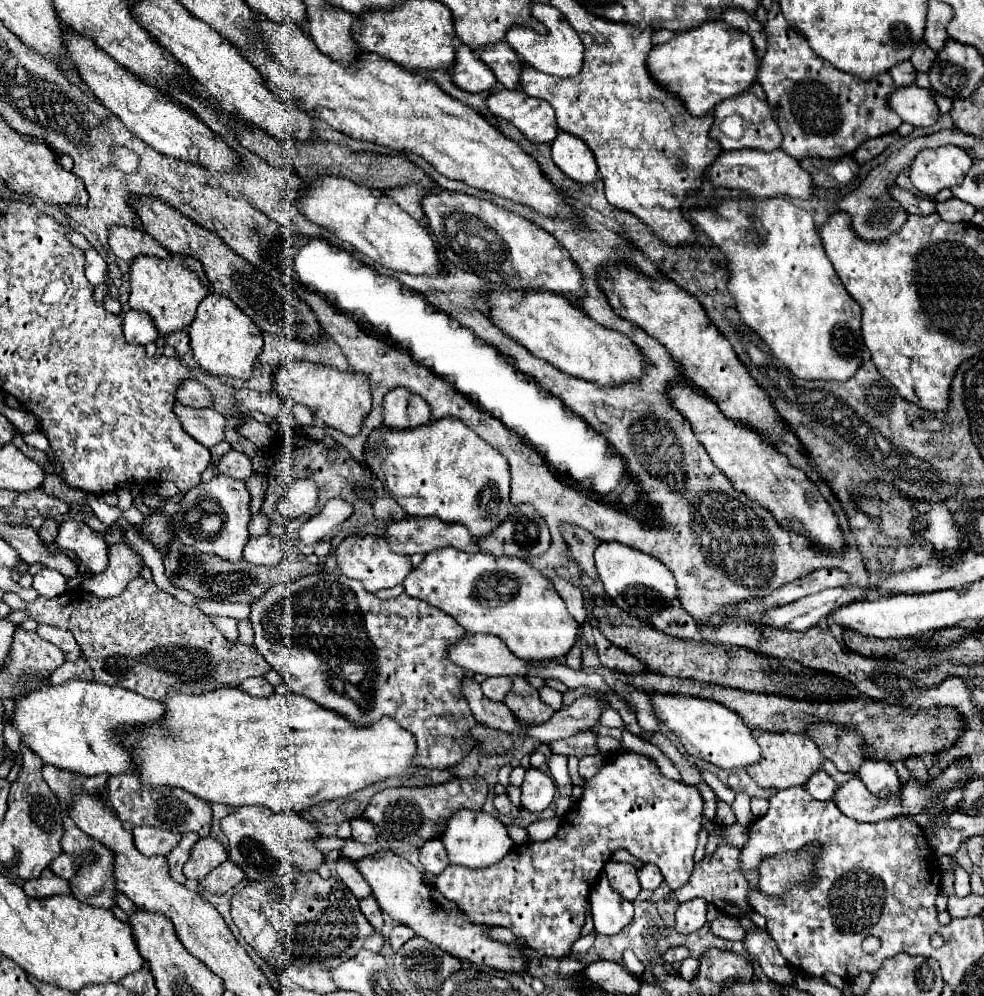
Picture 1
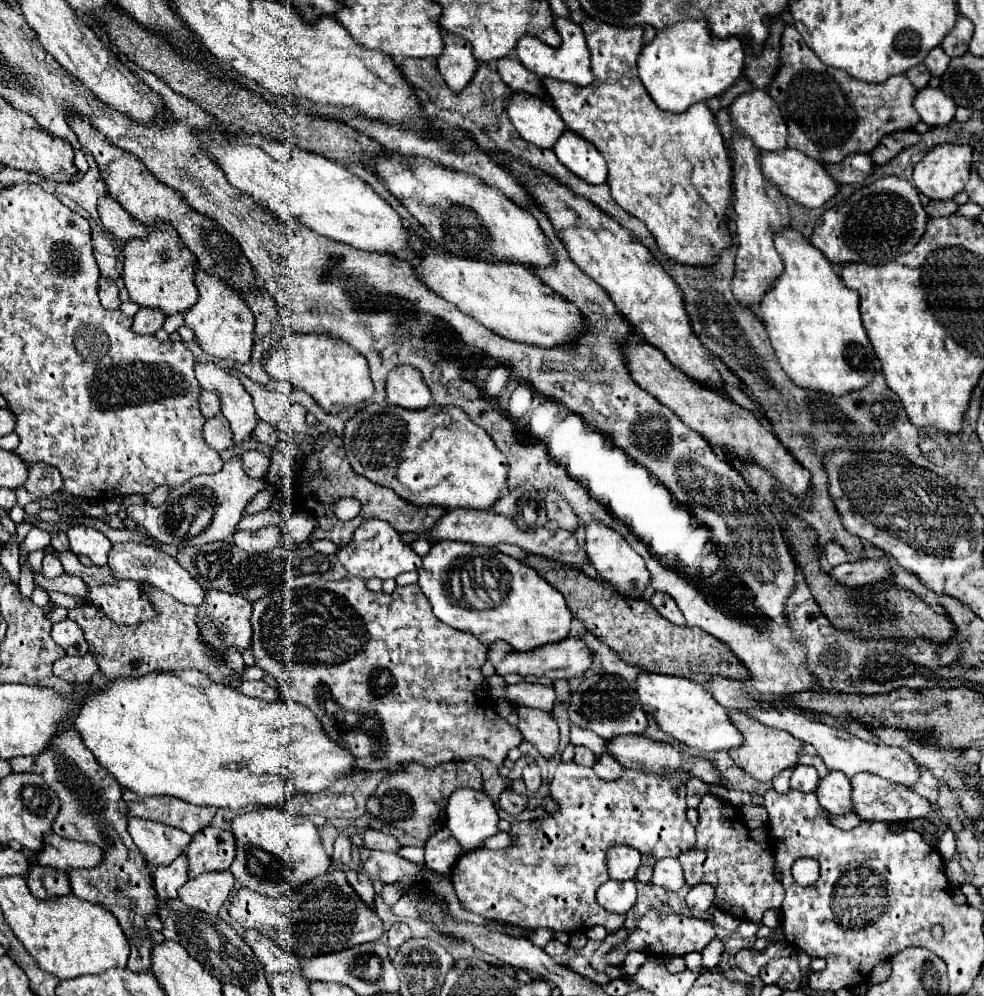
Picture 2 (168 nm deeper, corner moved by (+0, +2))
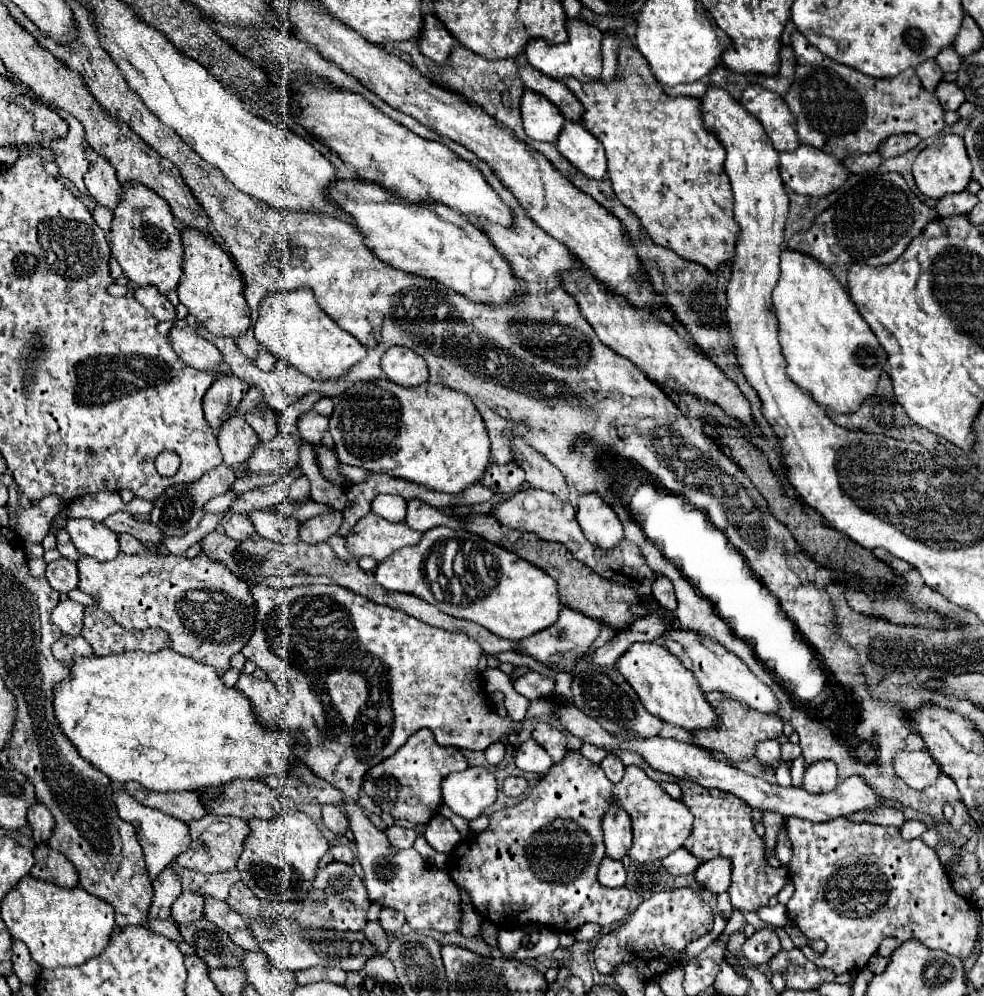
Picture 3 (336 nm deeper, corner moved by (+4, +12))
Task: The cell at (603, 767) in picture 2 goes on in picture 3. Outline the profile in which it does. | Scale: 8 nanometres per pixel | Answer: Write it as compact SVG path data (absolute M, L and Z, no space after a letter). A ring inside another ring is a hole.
M608 754L600 766L602 766L602 770L606 772L608 780L612 780L614 784L622 780L622 776L624 776L624 764L622 764L622 760L620 760L618 756Z

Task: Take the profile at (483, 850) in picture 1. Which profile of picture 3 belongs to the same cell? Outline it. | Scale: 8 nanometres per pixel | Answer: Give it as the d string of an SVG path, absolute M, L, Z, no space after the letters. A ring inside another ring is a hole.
M482 766L452 772L442 780L444 804L466 820L478 818L488 806L492 806L496 790L496 776Z

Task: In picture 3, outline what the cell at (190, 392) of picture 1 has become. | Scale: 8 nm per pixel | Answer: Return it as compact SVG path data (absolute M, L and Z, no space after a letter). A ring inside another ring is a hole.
M236 374L220 376L204 396L204 416L214 432L220 430L222 422L238 414L238 404L244 398L244 390L248 392L250 386Z

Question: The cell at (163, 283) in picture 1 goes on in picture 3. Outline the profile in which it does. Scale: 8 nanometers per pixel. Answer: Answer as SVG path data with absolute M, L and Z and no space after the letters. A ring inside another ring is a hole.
M136 182L122 184L122 198L114 208L110 226L110 250L124 270L124 276L136 284L156 286L162 294L174 290L182 276L182 240L174 226L174 216L164 198Z

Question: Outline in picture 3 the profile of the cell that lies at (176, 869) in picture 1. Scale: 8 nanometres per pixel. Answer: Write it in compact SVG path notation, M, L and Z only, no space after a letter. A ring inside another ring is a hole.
M168 866L156 880L154 880L154 898L148 908L148 920L170 918L170 908L174 900L180 896L180 876L174 872L172 866Z

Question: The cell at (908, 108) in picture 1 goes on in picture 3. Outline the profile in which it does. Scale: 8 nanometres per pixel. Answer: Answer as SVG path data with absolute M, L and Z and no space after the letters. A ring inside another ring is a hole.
M940 82L940 86L934 92L944 110L958 110L966 102L964 92L954 82Z

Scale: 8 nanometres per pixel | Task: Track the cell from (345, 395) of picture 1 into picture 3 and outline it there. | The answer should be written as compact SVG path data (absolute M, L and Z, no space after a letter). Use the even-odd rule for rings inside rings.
M310 288L270 292L260 304L260 316L254 324L256 340L278 358L290 360L300 372L314 380L326 380L344 374L352 364L366 358L366 348L346 330L342 330L316 302Z

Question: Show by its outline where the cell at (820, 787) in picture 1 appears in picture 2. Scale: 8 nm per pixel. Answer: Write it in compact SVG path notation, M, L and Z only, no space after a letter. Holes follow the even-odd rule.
M796 766L794 772L792 772L792 780L790 780L790 786L796 788L796 790L802 790L802 792L814 792L816 786L818 786L820 778L818 778L818 772L816 768L812 766Z

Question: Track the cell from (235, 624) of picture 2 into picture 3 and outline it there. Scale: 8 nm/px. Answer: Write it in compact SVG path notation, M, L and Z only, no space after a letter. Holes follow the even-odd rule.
M118 554L110 562L98 562L88 556L80 556L78 560L80 584L78 588L100 602L100 608L108 612L124 630L144 630L144 628L160 628L170 636L170 648L182 656L194 658L198 662L210 664L216 668L218 676L230 668L230 658L238 654L250 636L254 634L254 618L256 604L250 592L250 586L244 580L238 580L222 562L210 560L206 554L198 554L194 558L186 556L152 556L146 554Z

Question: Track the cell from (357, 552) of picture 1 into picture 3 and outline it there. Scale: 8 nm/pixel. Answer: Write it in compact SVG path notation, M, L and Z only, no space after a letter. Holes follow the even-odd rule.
M368 512L346 536L346 548L356 560L362 556L384 560L404 546L418 544L420 538L422 532L412 530L406 522L390 522L374 512Z

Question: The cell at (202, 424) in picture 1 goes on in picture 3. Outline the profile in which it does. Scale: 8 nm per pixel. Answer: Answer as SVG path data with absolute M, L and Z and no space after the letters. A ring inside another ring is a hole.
M236 414L232 420L226 420L218 432L218 446L226 466L244 464L258 444L258 434L240 414Z

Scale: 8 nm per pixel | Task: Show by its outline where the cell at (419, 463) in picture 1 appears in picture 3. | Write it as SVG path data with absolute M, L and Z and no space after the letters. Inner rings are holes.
M382 376L378 380L354 384L336 398L328 430L334 438L334 450L342 464L360 466L370 472L386 472L388 476L416 484L420 482L440 492L462 492L470 484L478 482L484 474L484 466L492 462L490 440L472 400L464 392L432 382L404 388Z

